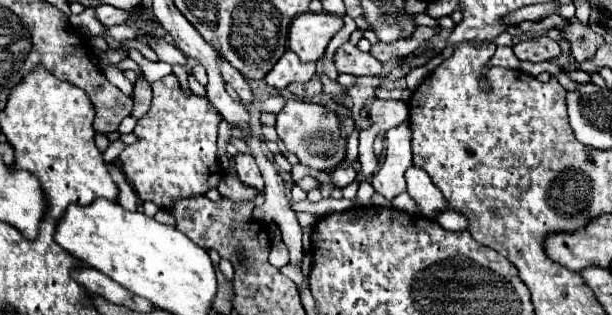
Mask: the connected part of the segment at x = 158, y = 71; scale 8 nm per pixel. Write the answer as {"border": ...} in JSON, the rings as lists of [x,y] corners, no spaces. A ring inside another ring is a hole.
{"border":[[[136,49],[128,50],[128,56],[140,66],[140,70],[142,70],[142,74],[148,82],[160,80],[160,78],[164,78],[170,72],[170,66],[166,62],[151,62],[146,60]]]}

